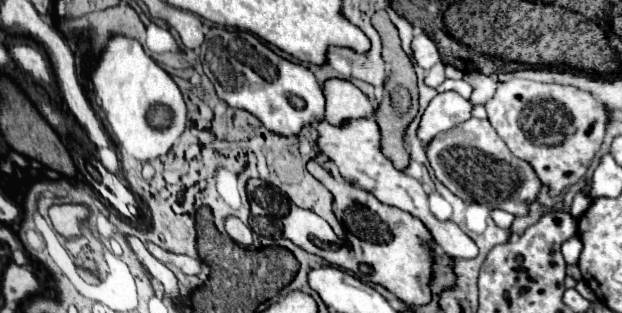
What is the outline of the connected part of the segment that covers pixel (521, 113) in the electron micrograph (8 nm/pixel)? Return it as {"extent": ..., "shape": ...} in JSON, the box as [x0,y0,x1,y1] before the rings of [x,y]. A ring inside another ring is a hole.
{"extent":[486,80,606,196],"shape":[[[532,80],[498,82],[494,96],[486,102],[488,120],[506,142],[510,152],[526,160],[550,196],[578,182],[604,140],[606,110],[590,94],[576,86],[544,84]]]}

